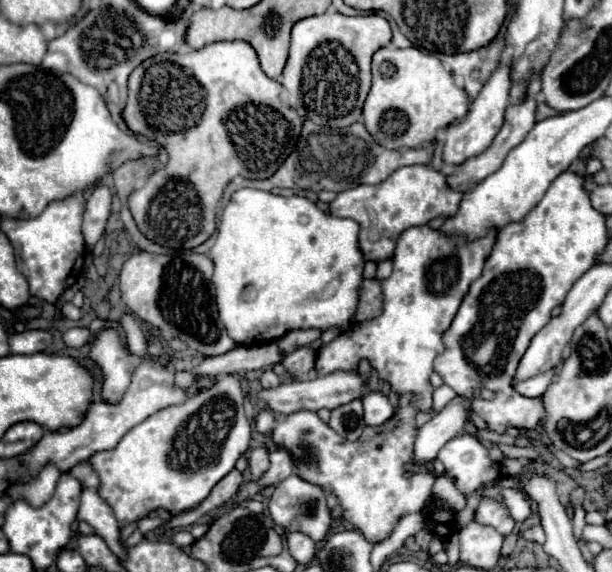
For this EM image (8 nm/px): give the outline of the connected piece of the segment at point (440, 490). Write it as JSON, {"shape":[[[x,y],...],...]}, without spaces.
{"shape":[[[440,475],[440,477],[436,479],[436,483],[434,483],[434,495],[428,499],[426,507],[422,509],[422,515],[428,513],[428,505],[430,505],[434,499],[438,499],[442,505],[454,509],[456,513],[458,513],[460,509],[464,509],[464,505],[466,505],[466,497],[456,489],[454,481],[448,479],[448,477],[444,477],[444,475]]]}

